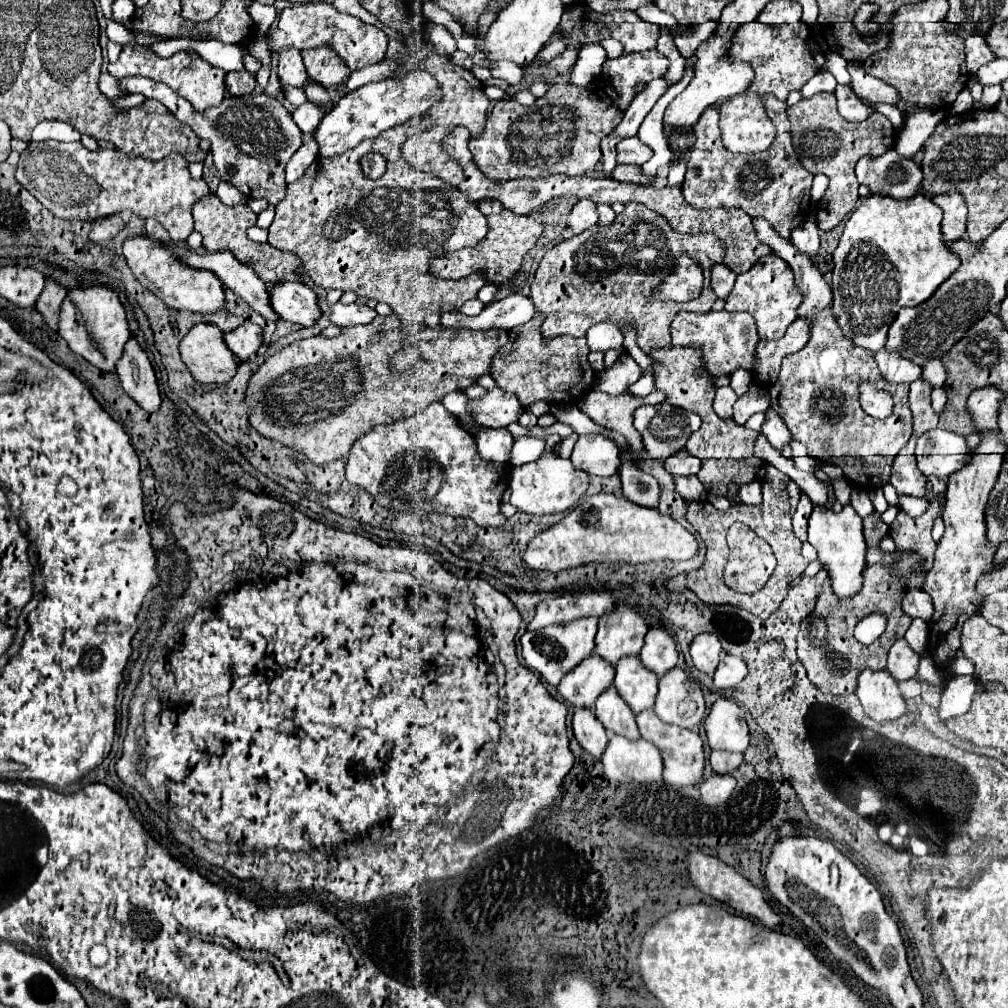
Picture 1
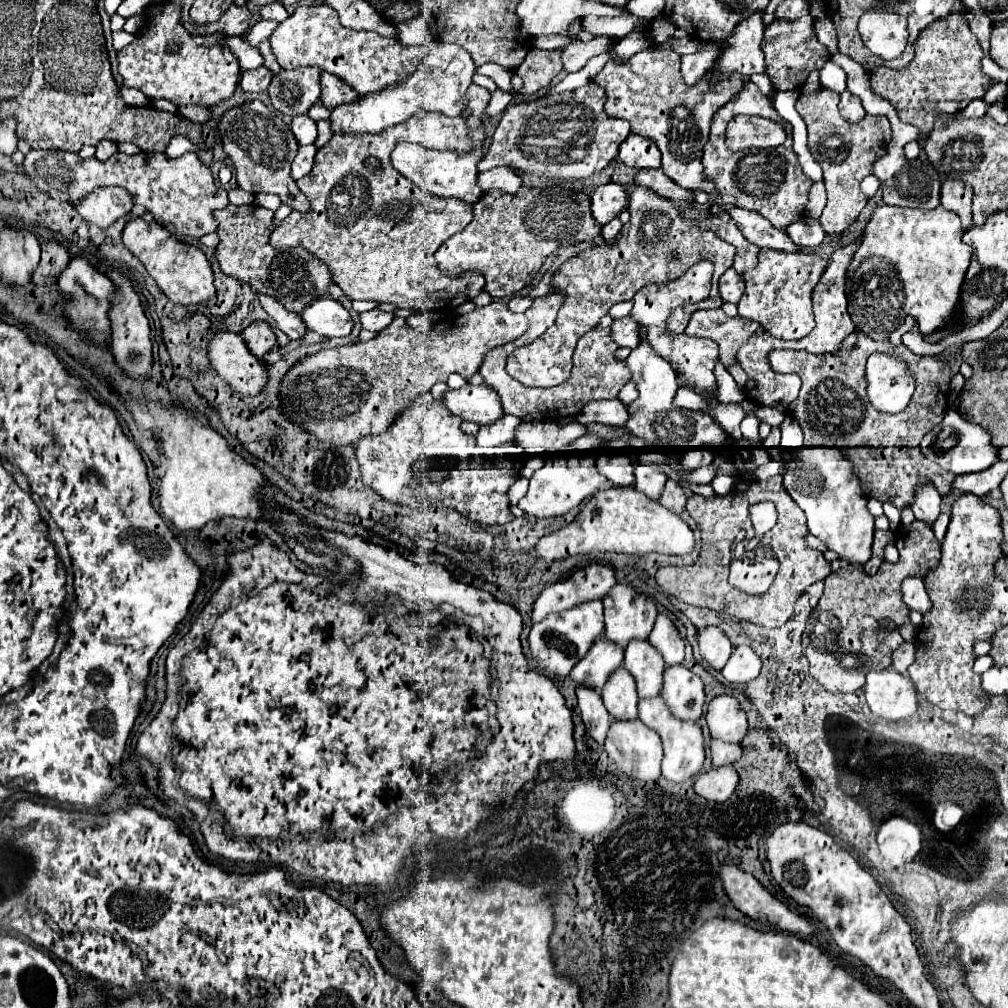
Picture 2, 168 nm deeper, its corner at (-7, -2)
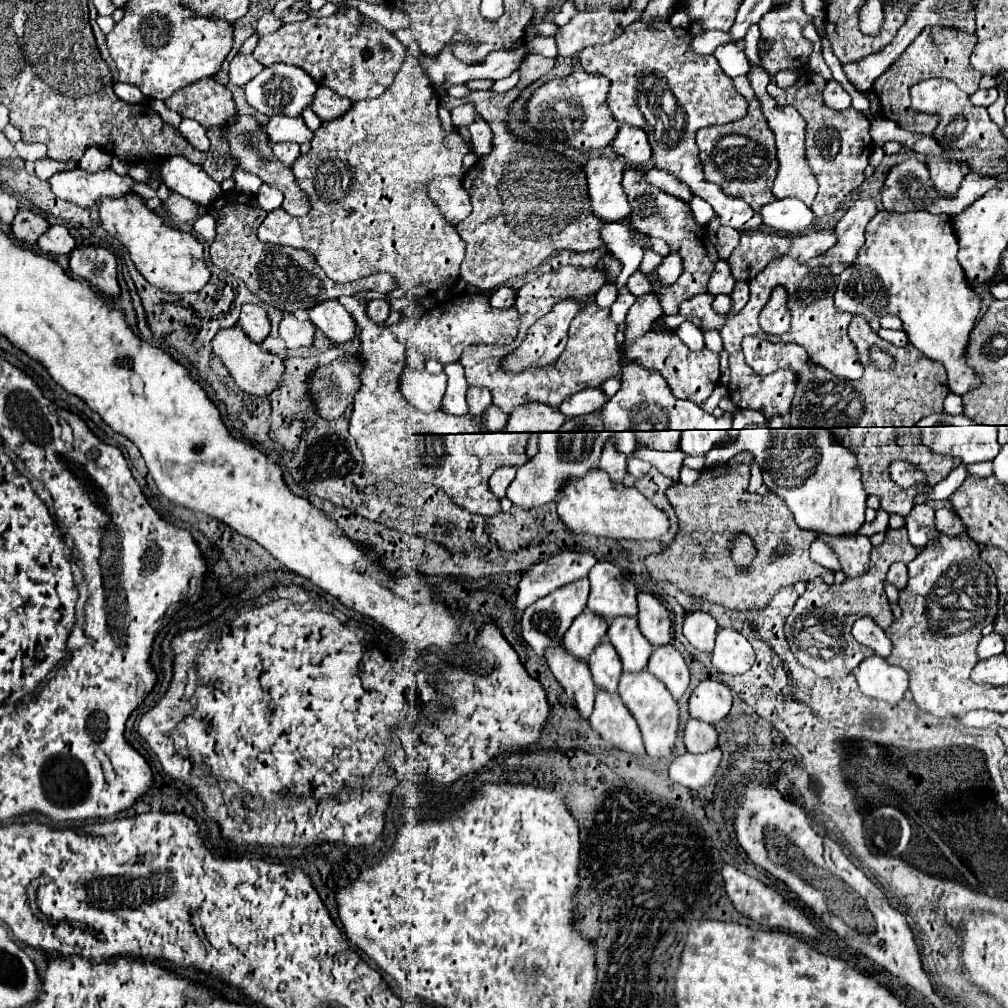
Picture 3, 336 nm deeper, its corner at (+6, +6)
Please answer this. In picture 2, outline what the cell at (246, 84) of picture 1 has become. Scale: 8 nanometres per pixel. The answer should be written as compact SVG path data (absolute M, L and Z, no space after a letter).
M260 66L260 68L254 68L254 70L246 70L242 72L242 78L240 78L240 86L244 92L262 92L270 86L270 80L272 80L272 72L266 68L266 66Z

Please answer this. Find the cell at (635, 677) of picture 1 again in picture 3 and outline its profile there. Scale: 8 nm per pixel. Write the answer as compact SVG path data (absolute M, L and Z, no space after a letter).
M615 618L607 636L623 662L623 672L637 674L647 668L653 646L649 646L647 638L639 632L635 618Z

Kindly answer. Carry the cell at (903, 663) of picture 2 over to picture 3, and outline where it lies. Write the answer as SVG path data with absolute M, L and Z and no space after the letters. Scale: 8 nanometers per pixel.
M863 616L853 624L853 636L859 644L873 648L881 658L887 658L893 650L893 642L887 638L885 630L879 628L869 616Z

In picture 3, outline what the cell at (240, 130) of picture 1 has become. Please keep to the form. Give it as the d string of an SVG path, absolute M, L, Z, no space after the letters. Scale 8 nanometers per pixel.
M235 114L235 120L231 120L231 122L227 122L223 126L223 136L229 142L229 156L231 156L231 162L235 164L235 168L251 172L251 174L259 176L265 184L281 190L283 196L285 196L283 210L287 214L305 216L311 210L311 206L309 206L309 202L305 198L305 192L297 186L291 170L275 158L275 154L271 150L269 136L265 134L265 128L259 124L259 120L255 116L251 116L251 114Z

